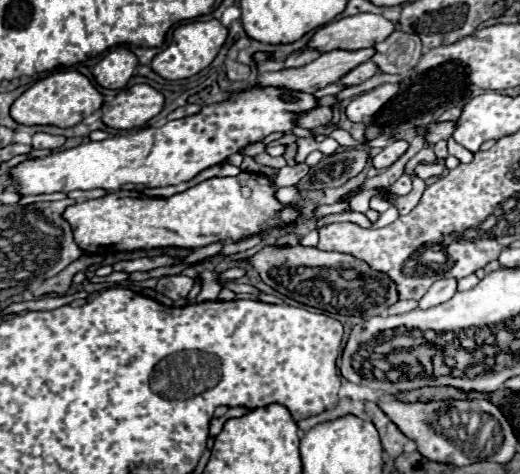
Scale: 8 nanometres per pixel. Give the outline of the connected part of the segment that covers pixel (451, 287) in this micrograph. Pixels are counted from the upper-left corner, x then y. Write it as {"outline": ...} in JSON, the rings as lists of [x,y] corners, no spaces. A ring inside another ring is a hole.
{"outline":[[[440,279],[440,281],[436,281],[424,293],[424,297],[418,301],[418,307],[428,309],[428,307],[434,307],[434,305],[440,305],[440,303],[448,301],[456,293],[456,285],[458,285],[456,279]]]}

